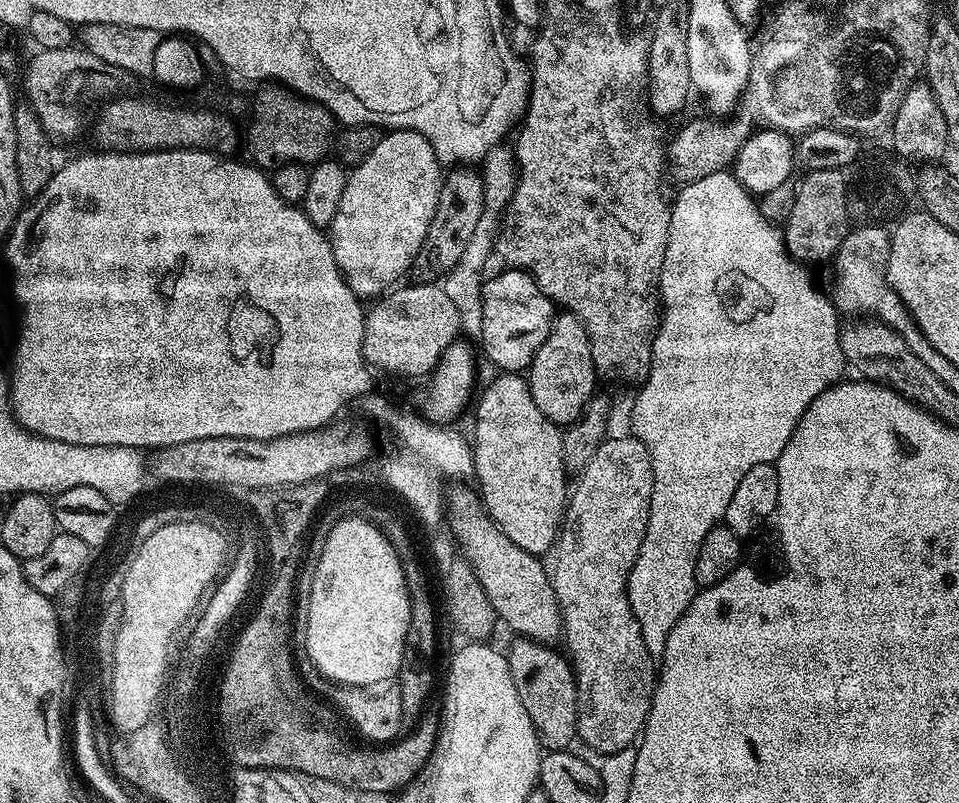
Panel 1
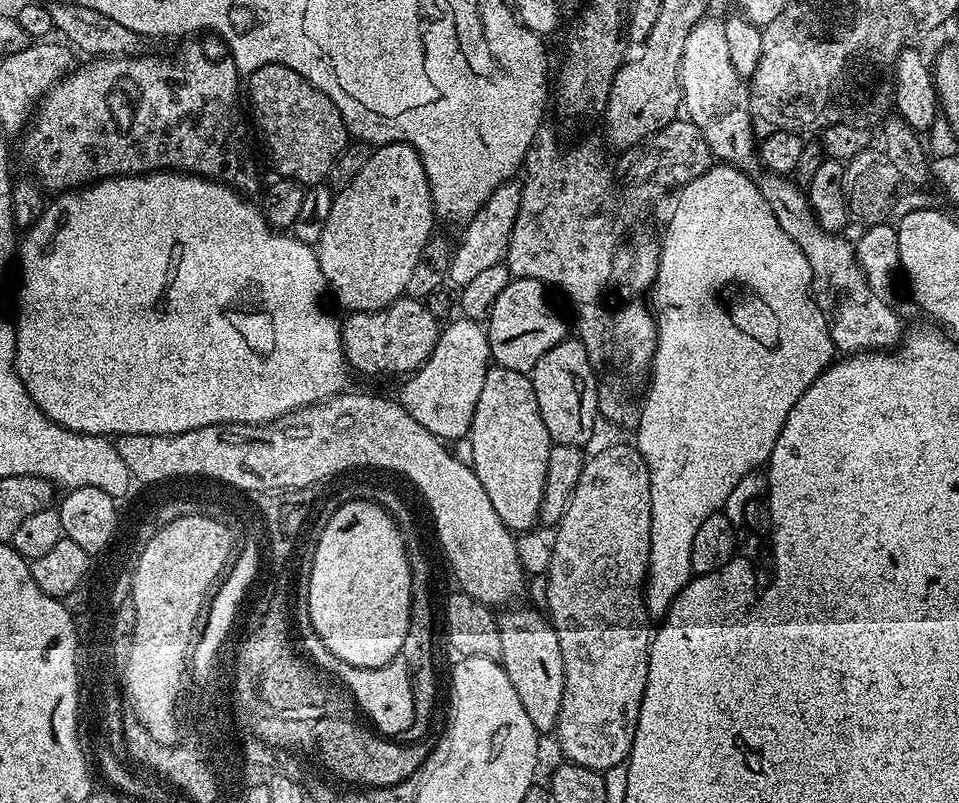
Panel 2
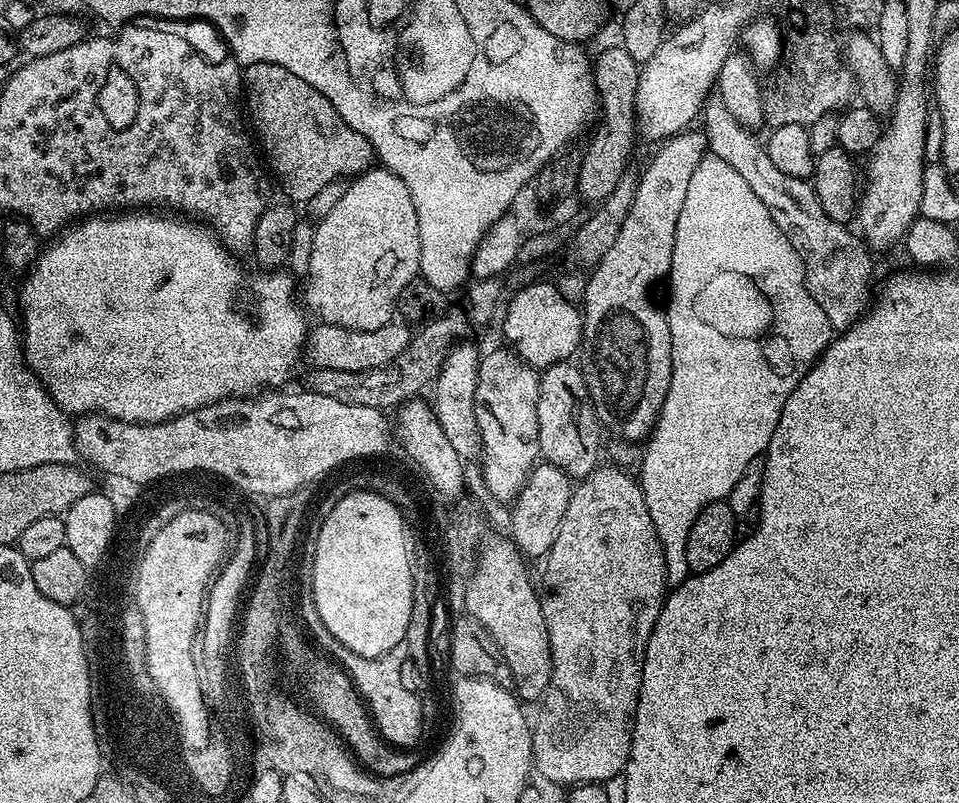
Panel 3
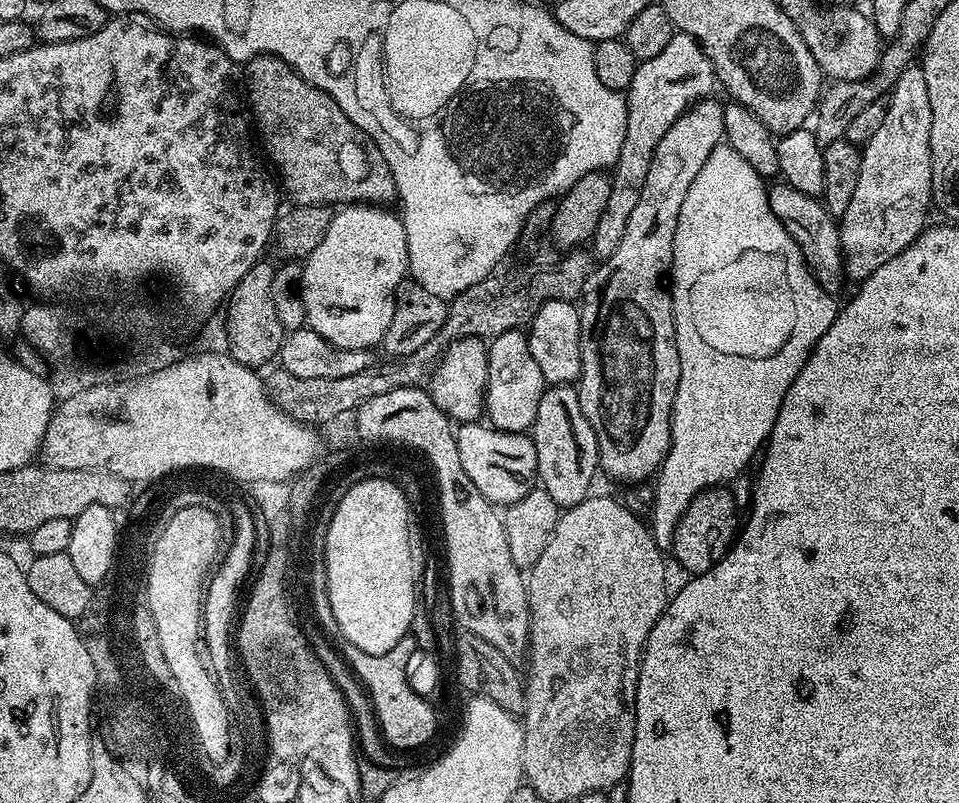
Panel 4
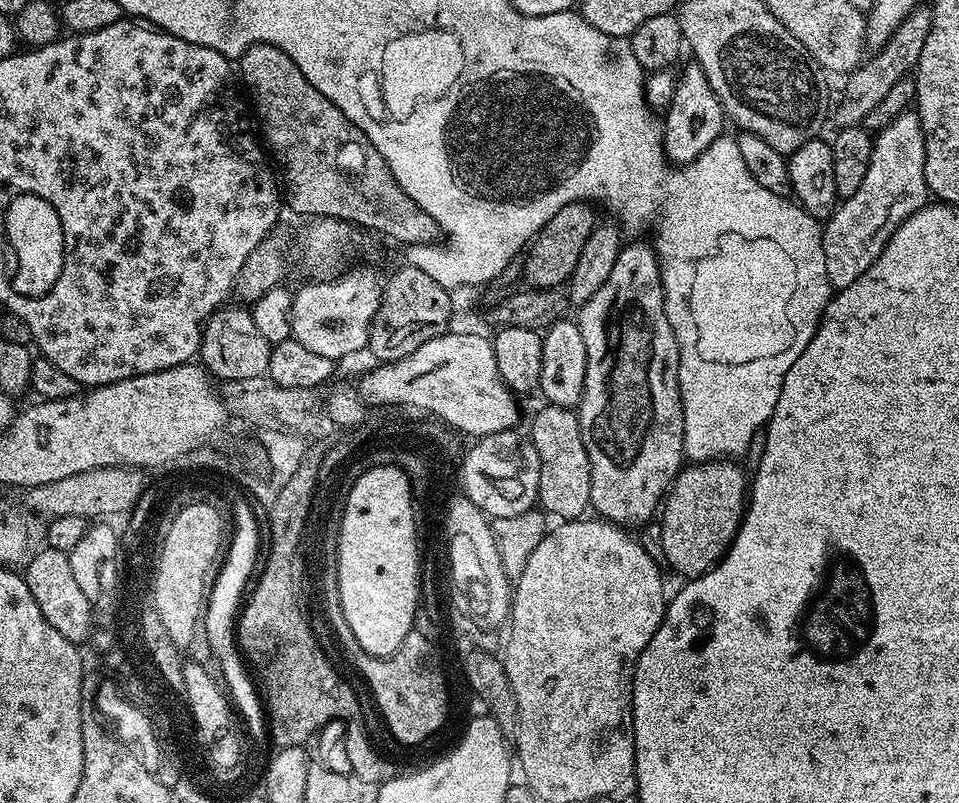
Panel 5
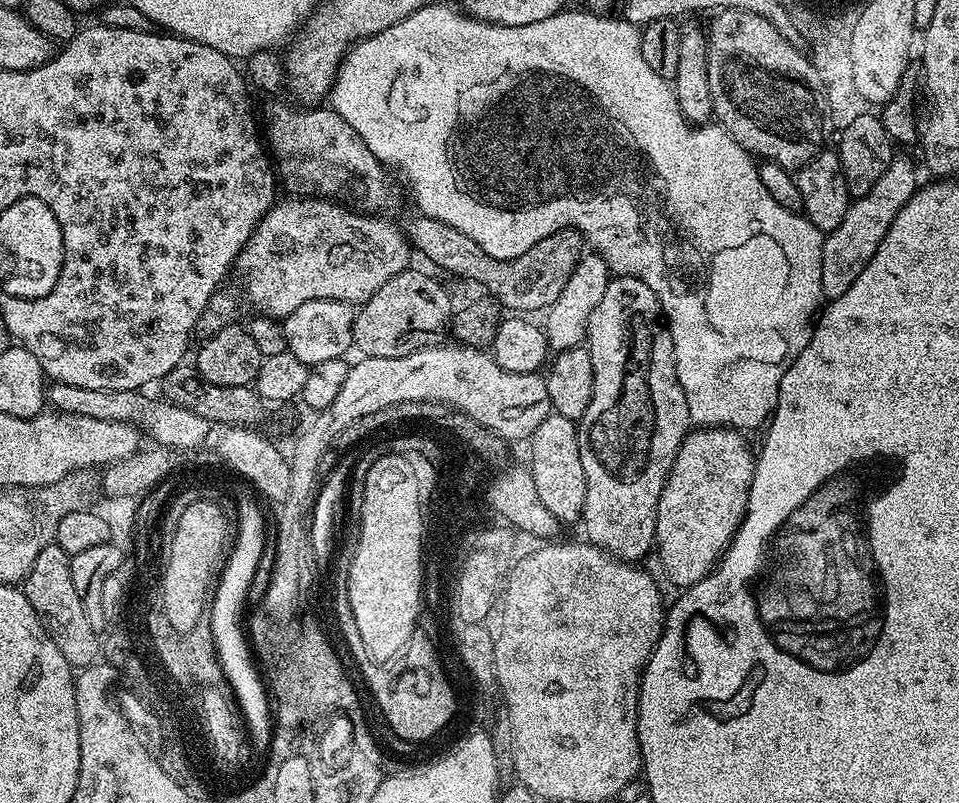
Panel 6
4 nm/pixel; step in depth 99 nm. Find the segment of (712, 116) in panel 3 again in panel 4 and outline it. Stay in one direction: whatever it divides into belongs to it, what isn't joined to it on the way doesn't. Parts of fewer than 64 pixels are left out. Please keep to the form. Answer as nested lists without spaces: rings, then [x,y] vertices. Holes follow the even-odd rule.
[[[777,182],[768,188],[768,201],[774,214],[786,226],[786,230],[794,238],[794,242],[802,250],[805,262],[812,269],[816,280],[825,292],[835,293],[840,283],[845,283],[844,255],[840,249],[839,223],[828,213],[828,209],[817,197],[804,194],[802,190],[794,190],[794,186]]]

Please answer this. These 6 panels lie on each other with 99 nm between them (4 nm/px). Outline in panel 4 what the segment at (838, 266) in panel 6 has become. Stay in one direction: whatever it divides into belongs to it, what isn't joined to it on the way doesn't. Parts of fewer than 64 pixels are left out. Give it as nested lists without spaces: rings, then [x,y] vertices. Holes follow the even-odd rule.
[[[913,62],[908,65],[906,70],[902,70],[902,74],[887,97],[886,103],[888,109],[886,110],[886,118],[882,121],[882,127],[874,133],[874,138],[870,138],[868,144],[863,145],[860,154],[862,170],[858,174],[858,186],[854,189],[854,195],[850,198],[850,206],[846,206],[846,214],[839,217],[838,220],[840,226],[840,249],[844,255],[844,275],[849,281],[853,280],[853,282],[865,280],[870,274],[874,274],[874,270],[878,270],[878,266],[890,262],[890,258],[902,254],[902,250],[906,250],[906,246],[913,244],[929,223],[928,207],[931,209],[934,204],[932,199],[932,155],[928,145],[930,142],[930,122],[932,121],[930,118],[930,94],[926,94],[926,74],[919,63]]]

